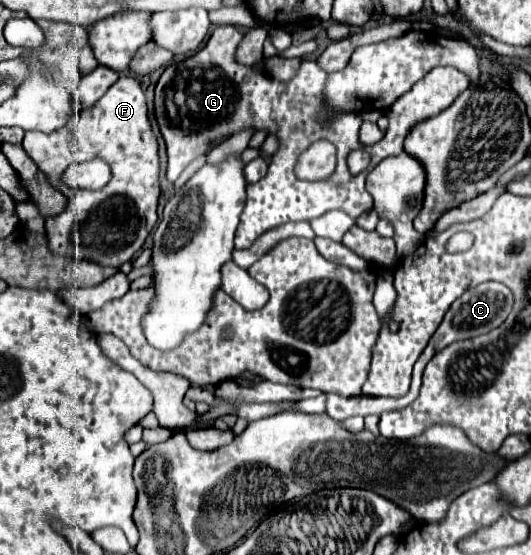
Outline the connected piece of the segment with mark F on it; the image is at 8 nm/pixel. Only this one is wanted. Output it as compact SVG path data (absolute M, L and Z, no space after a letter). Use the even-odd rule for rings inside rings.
M121 74L99 102L73 116L65 128L51 134L39 130L25 132L23 148L65 196L67 184L63 182L63 174L71 164L101 158L111 166L111 180L107 186L101 190L73 188L73 196L67 196L67 208L47 218L45 230L55 254L73 260L93 260L113 268L129 262L145 244L145 238L157 222L157 200L161 194L157 138L147 118L145 94L139 80L131 74Z

